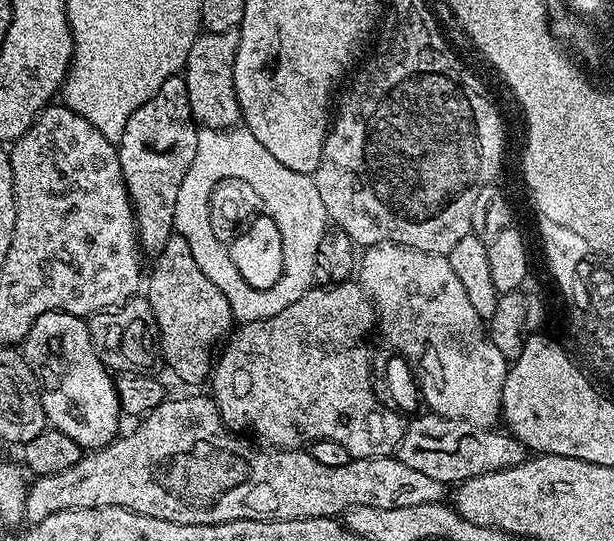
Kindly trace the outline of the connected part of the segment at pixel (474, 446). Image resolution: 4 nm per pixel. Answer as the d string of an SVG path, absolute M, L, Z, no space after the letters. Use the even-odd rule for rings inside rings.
M424 413L418 419L409 419L401 444L395 452L403 465L446 485L460 485L466 479L499 469L511 469L525 462L527 448L514 435L504 430L476 427L467 421L448 419L442 415Z

